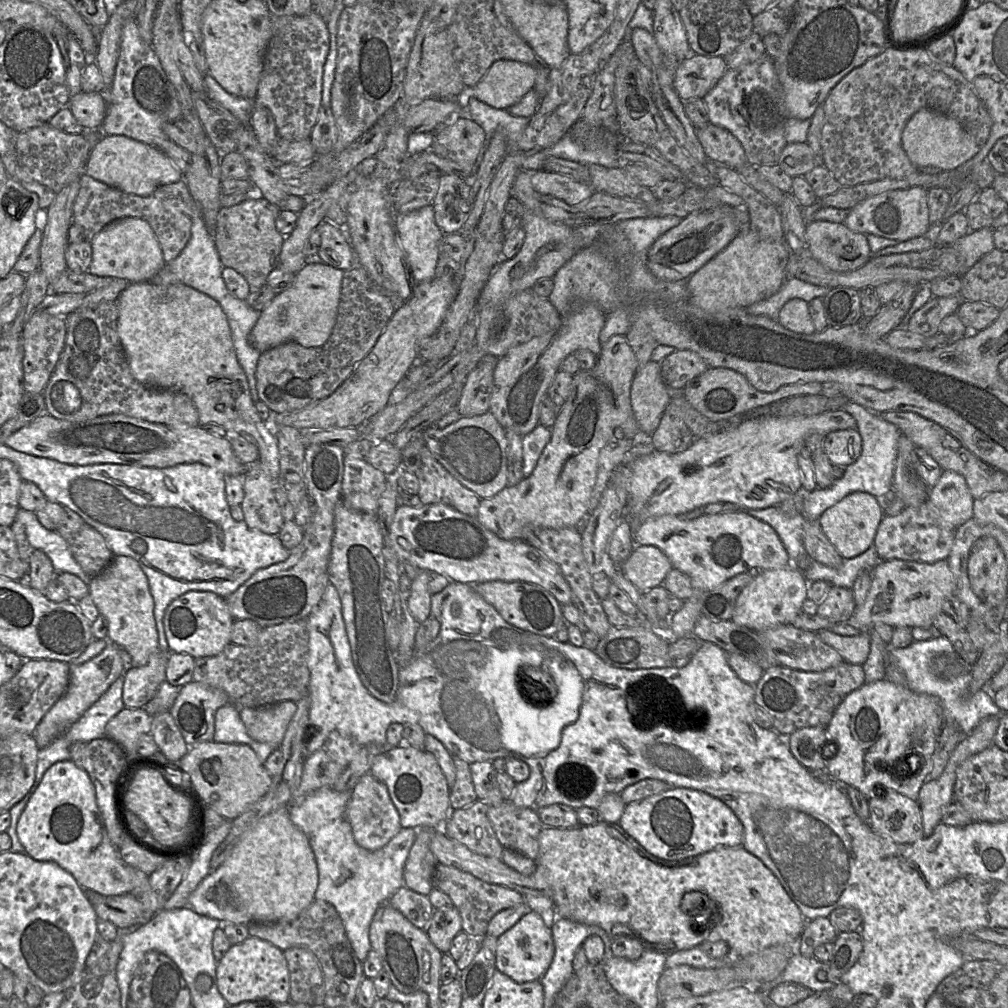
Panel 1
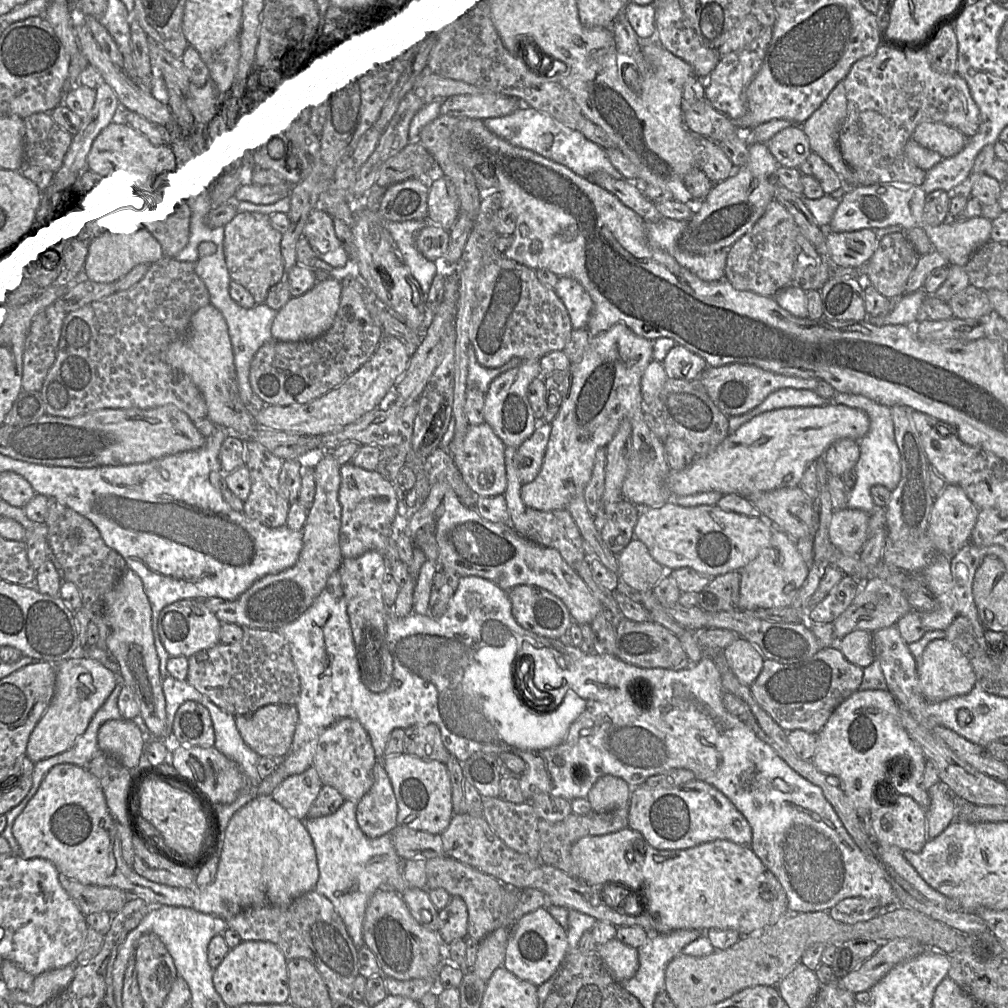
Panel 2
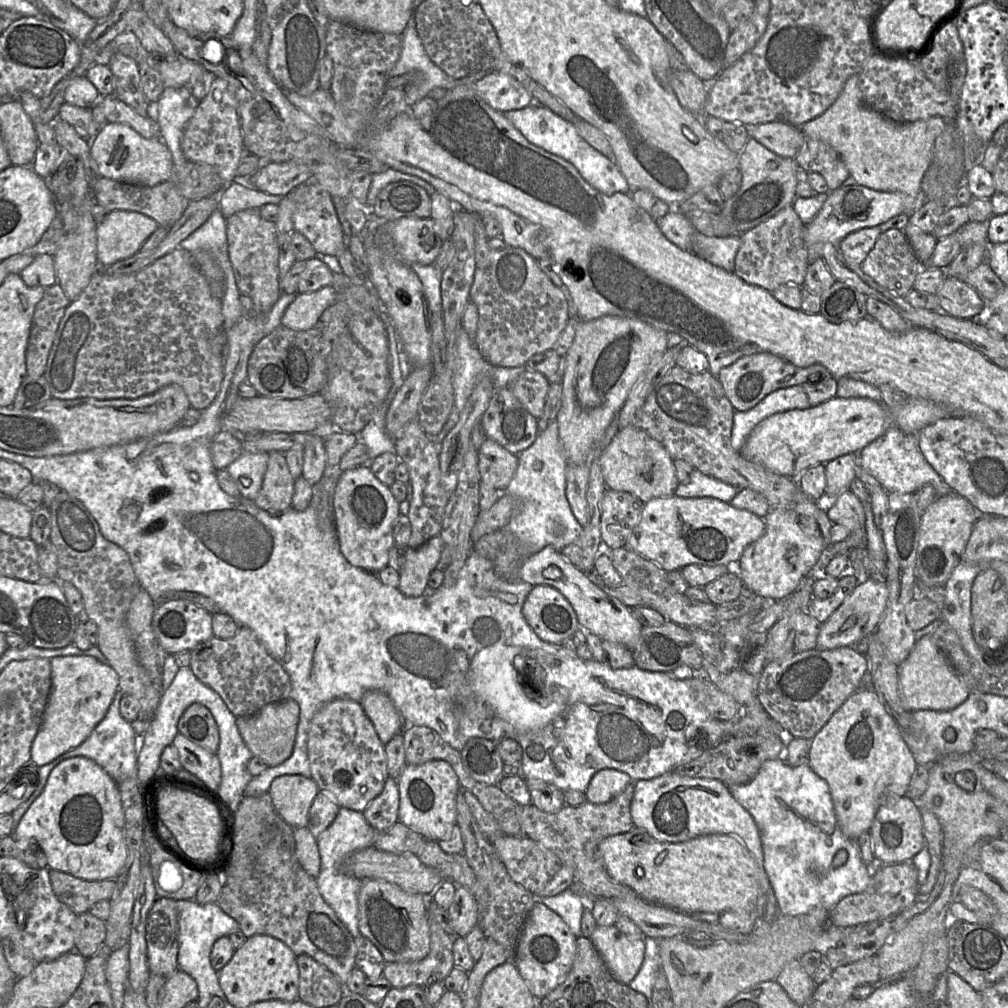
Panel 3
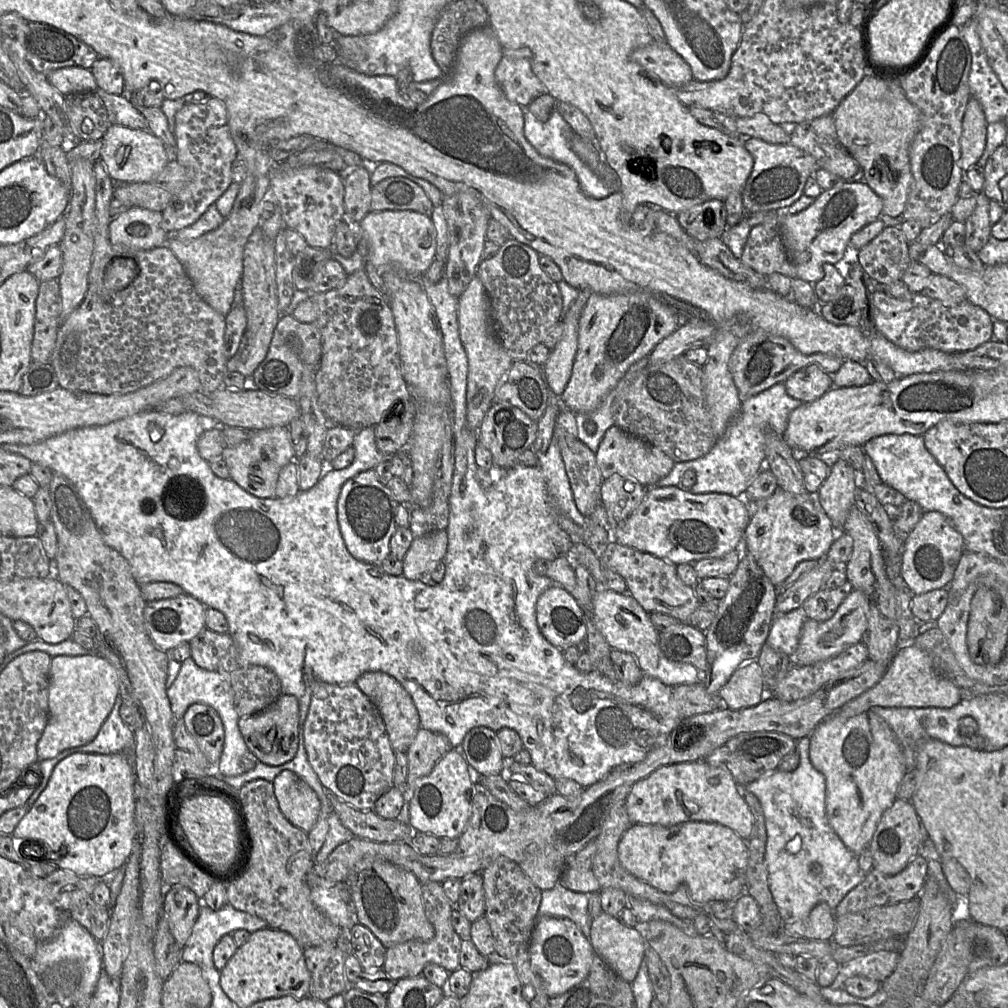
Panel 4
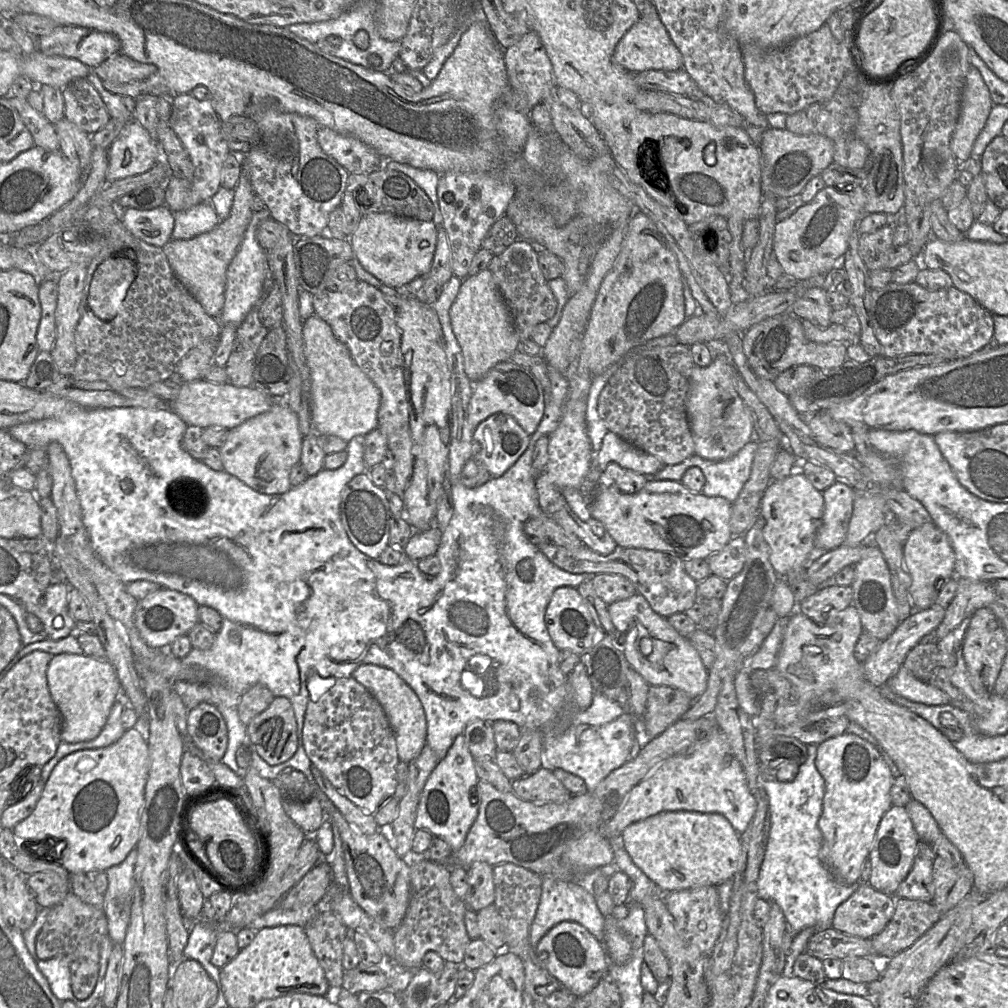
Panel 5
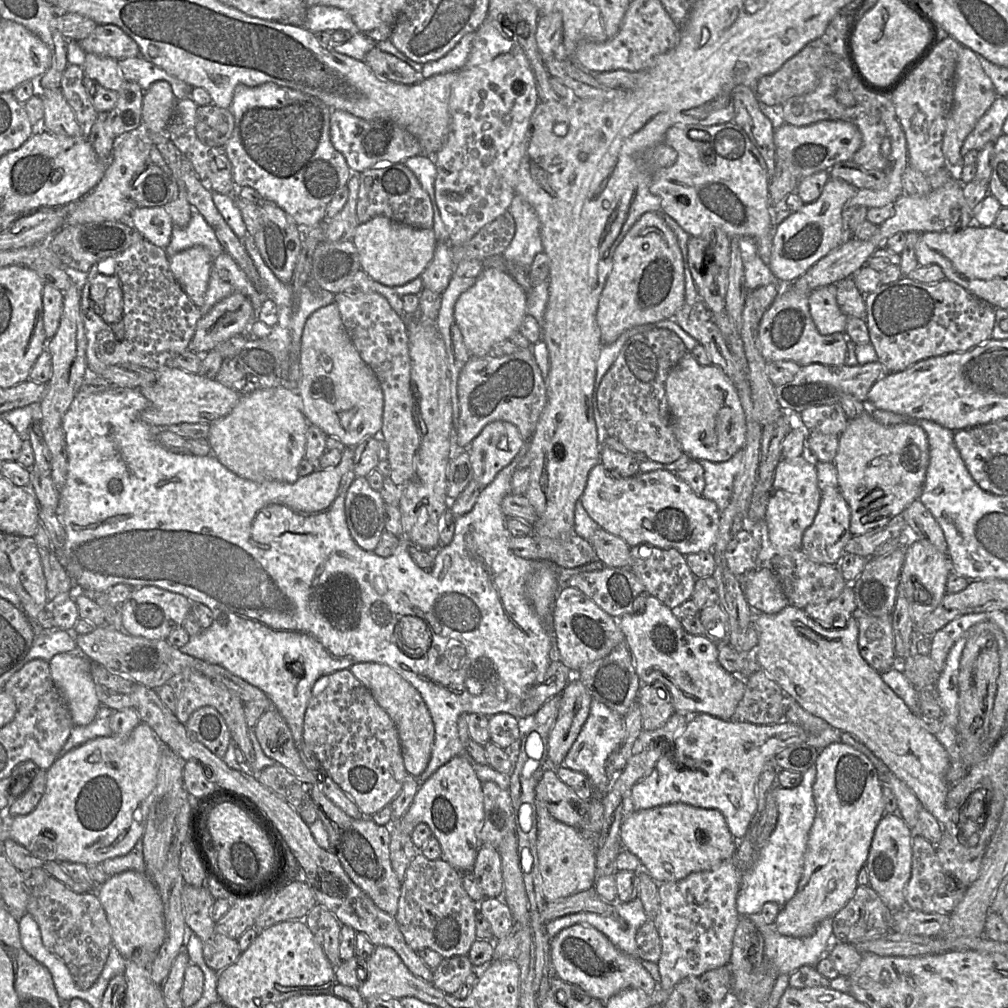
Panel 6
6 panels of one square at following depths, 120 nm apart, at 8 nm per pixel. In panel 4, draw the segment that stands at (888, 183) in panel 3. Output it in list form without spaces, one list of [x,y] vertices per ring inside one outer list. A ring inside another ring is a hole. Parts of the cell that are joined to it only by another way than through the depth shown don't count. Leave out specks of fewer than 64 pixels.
[[[866,72],[835,108],[832,117],[839,141],[864,172],[864,179],[859,182],[866,183],[883,201],[881,216],[900,217],[912,182],[909,147],[920,129],[920,110],[908,101],[899,81],[878,79]]]

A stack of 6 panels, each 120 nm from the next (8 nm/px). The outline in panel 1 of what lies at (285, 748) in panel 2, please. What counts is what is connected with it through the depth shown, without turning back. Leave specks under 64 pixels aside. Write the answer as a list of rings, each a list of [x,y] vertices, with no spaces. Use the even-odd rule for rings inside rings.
[[[281,701],[265,706],[240,707],[239,710],[251,738],[279,748],[297,710],[297,703]]]

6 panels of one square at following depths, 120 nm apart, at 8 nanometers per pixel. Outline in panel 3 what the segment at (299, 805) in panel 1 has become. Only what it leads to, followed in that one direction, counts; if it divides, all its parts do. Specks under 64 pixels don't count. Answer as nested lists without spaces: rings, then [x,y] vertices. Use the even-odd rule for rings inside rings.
[[[341,807],[335,820],[316,838],[321,862],[320,873],[316,878],[318,890],[353,937],[360,935],[358,893],[363,881],[341,872],[341,865],[350,854],[374,846],[378,832],[368,823],[363,812]]]

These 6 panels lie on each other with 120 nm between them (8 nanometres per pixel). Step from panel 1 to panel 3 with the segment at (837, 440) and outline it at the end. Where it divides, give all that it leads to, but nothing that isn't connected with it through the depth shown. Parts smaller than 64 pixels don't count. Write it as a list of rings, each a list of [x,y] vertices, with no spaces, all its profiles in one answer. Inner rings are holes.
[[[848,453],[825,464],[826,487],[824,499],[832,500],[850,489],[850,484],[856,477],[857,458],[858,453]]]

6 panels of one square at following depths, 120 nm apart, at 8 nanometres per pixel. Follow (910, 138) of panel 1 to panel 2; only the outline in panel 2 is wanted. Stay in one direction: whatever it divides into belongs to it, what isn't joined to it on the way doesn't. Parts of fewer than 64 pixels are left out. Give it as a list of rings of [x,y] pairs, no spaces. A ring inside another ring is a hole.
[[[940,122],[919,124],[911,138],[922,147],[939,153],[943,158],[959,153],[968,140],[959,130]]]

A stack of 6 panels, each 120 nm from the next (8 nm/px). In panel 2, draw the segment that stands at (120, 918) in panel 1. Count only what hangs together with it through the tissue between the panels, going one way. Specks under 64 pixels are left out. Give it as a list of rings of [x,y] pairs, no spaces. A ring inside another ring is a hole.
[[[61,874],[59,881],[85,916],[103,911],[114,915],[130,897],[118,888],[84,885]]]

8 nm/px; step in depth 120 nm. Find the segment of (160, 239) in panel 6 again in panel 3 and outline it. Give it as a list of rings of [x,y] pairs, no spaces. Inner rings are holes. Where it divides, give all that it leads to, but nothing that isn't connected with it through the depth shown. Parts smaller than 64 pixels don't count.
[[[110,212],[97,225],[99,265],[108,267],[133,256],[158,227],[155,220],[139,212]]]

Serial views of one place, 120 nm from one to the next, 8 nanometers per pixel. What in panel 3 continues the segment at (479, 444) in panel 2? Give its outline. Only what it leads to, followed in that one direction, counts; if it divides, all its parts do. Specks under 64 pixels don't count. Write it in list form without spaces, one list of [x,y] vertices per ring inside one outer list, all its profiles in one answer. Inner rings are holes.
[[[489,438],[477,452],[481,481],[497,491],[505,491],[517,469],[517,455]]]

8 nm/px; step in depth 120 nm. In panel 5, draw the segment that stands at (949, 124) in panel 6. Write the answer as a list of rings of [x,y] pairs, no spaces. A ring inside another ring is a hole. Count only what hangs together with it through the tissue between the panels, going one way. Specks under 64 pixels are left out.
[[[971,66],[966,76],[960,114],[950,141],[958,173],[967,170],[973,145],[993,106],[989,89],[981,73]]]

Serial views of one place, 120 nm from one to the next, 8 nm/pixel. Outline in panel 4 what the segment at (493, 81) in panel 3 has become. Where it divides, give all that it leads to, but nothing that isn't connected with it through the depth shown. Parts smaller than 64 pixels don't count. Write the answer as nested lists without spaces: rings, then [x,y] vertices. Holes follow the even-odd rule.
[[[528,48],[509,50],[502,57],[495,79],[508,100],[526,108],[538,96],[547,92],[544,84],[533,73]]]

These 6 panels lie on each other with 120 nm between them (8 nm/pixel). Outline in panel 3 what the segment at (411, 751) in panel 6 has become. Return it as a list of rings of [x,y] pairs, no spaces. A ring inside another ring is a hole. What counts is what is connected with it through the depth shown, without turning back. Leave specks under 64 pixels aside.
[[[371,689],[360,702],[384,745],[395,735],[404,733],[404,719],[387,693]]]

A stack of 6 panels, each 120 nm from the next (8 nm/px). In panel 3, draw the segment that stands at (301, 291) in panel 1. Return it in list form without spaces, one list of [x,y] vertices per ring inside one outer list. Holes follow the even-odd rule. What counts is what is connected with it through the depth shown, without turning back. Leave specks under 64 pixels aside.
[[[325,286],[315,292],[297,294],[285,310],[281,324],[296,331],[312,328],[336,299],[337,291]]]

